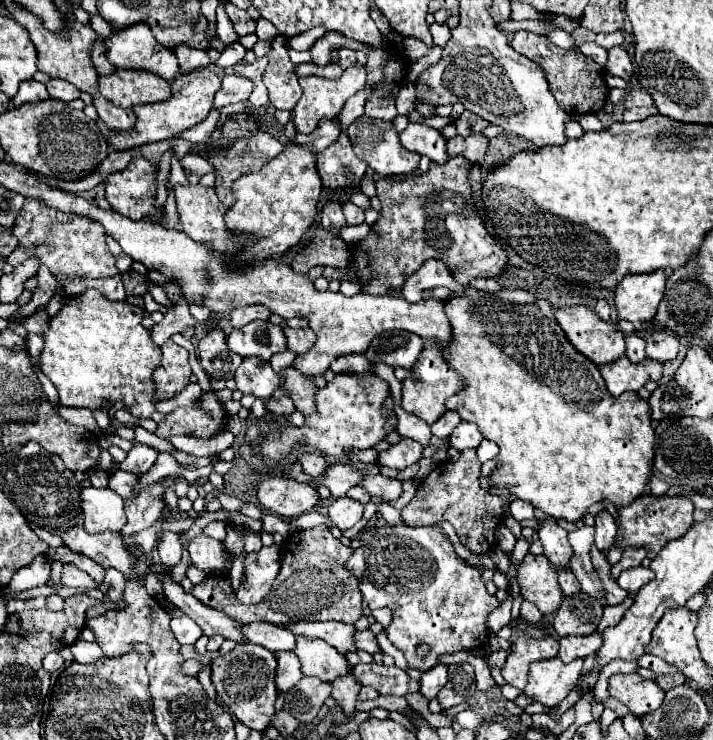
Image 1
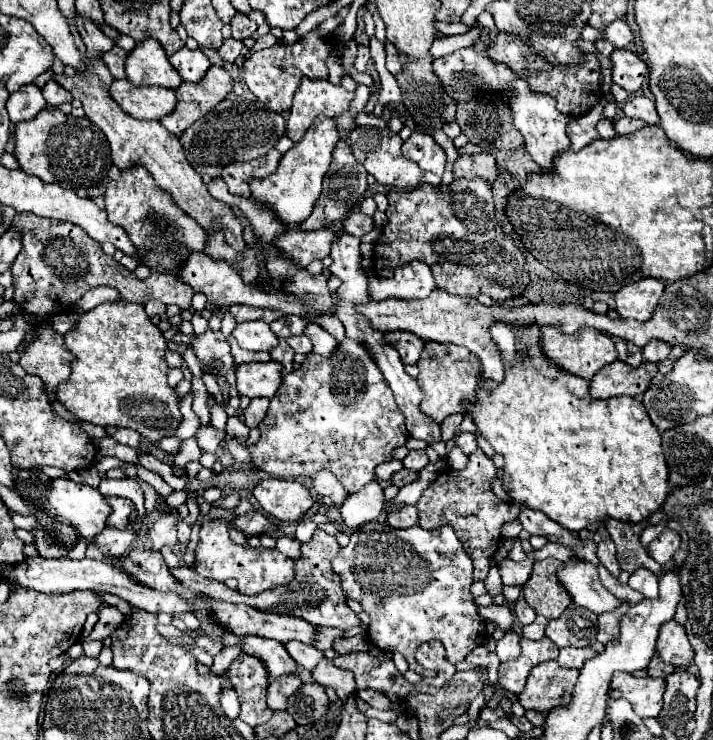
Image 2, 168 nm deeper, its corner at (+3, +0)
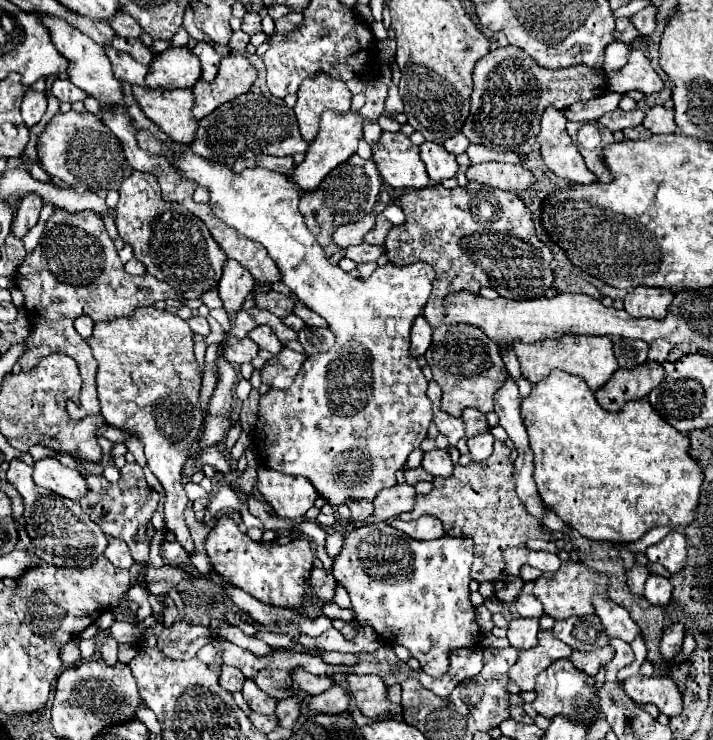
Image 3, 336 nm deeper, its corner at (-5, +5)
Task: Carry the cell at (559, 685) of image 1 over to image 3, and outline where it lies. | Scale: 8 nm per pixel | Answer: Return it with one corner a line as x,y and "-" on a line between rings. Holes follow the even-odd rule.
568,658
552,662
544,672
536,676
536,700
532,702
532,708
548,718
554,718
558,714
564,714
574,720
586,720
586,722
596,722
602,718
600,704
592,702
592,684
594,678
582,670
578,670

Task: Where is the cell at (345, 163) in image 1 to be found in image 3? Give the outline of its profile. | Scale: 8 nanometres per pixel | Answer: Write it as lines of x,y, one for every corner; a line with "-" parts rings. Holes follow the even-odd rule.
352,154
344,164
334,168
324,178
324,184
320,184
320,192
312,192
312,196
306,196
306,200
304,196
300,198
300,212
306,220
306,226
316,236
330,264
338,264
338,260
344,256
342,248
330,242
330,234
334,232
336,226
356,222
360,220
360,216
366,216
366,212
372,212
374,202
378,200
378,192
380,192
380,172
376,170
376,164
372,160
360,158
358,154

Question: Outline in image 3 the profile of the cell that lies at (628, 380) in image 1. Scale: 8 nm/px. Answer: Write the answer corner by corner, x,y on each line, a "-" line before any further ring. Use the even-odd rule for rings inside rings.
646,362
632,370
618,370
614,376
596,392
596,400
606,410
620,410
624,402
638,400
650,394
664,378
664,368
654,362

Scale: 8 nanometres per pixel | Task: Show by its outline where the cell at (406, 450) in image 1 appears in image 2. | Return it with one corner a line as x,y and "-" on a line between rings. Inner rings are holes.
410,451
402,463
406,469
422,471
428,465
428,455
426,455
426,451

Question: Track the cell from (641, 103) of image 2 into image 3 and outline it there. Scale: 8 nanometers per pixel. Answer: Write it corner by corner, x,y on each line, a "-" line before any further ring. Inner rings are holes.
652,106
642,122
650,132
654,134
670,134
676,132
676,124
674,124
674,112
664,108
664,106

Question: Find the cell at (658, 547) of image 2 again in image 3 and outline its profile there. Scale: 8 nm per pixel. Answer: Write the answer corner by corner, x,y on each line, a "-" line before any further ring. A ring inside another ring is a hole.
672,530
660,544
646,550
650,562
660,562
668,572
678,572
686,564
686,538
684,534

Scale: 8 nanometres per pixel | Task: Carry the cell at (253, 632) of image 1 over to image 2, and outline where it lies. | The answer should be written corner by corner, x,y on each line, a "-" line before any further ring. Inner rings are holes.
288,641
288,643
284,643
284,647
288,649
290,657
292,657
296,663
304,665
304,667
310,669
310,671
312,671
312,669
320,663
320,659
324,657
322,651
318,651
318,649
312,647
312,645
304,645
302,641

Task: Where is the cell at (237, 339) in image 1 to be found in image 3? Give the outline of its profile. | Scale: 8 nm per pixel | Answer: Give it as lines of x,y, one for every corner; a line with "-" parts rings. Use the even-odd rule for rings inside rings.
256,326
252,332
248,332
248,338
258,344
258,348
268,350
272,354
278,354
282,350
280,340
274,336
274,332
268,326

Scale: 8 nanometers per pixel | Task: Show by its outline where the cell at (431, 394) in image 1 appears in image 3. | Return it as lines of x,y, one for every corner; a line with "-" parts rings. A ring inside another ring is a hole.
440,324
434,330
432,348
424,356
426,360
430,360
434,382
438,382
442,388
440,410
450,416
460,416
468,406
484,414
492,410
492,396
504,384
506,370
500,350
496,348
496,344
492,344
492,340
488,340
488,336
484,336
484,332
476,328
474,336
474,328
460,324
448,328
448,324

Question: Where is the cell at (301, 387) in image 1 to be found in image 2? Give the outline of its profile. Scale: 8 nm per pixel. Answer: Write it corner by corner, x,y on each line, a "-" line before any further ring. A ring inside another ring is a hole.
278,339
280,343
270,351
270,355
272,355
272,359
274,361
278,361
278,363
282,363
284,365
284,369
282,369
282,373
286,375
286,373
290,373
292,371
292,365
294,365
294,353
292,353
292,347
286,343
286,339

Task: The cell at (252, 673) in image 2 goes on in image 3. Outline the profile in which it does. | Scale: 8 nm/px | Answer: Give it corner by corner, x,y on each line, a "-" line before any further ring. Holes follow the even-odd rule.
246,680
244,682
244,688
242,688
242,694
244,694
244,700
250,704
250,708
258,714
274,714
276,710
276,700
270,698
266,692
262,692
254,680

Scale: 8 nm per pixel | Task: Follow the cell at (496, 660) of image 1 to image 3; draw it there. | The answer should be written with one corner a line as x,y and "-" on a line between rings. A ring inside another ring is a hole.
514,618
510,620
508,626
508,640
510,646
518,648
518,650
530,650
534,648
536,642
536,634
538,634
538,620
532,618

